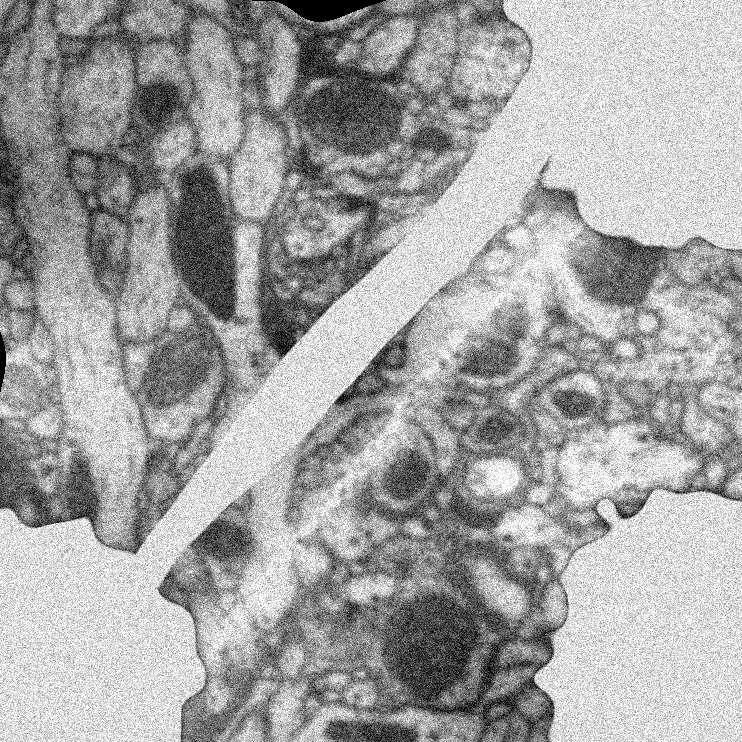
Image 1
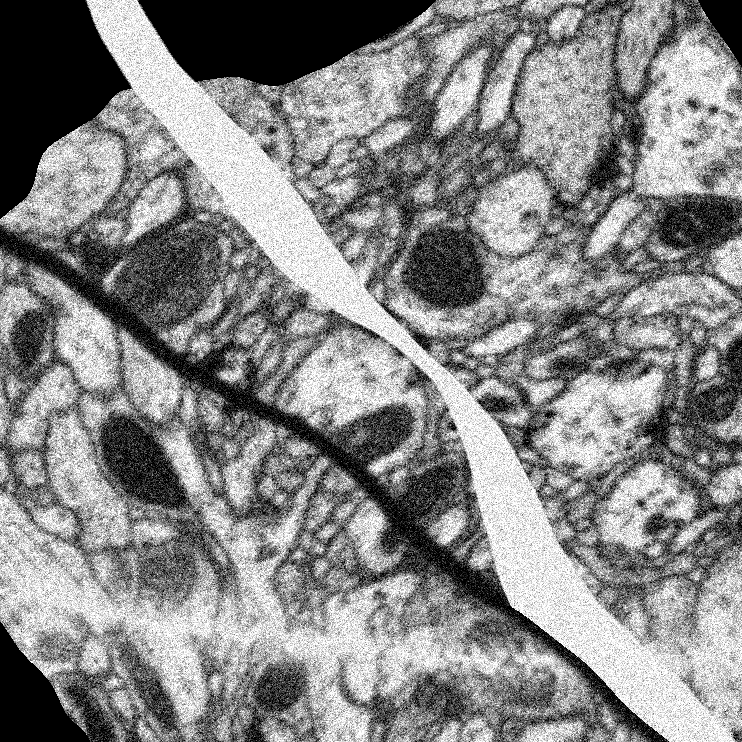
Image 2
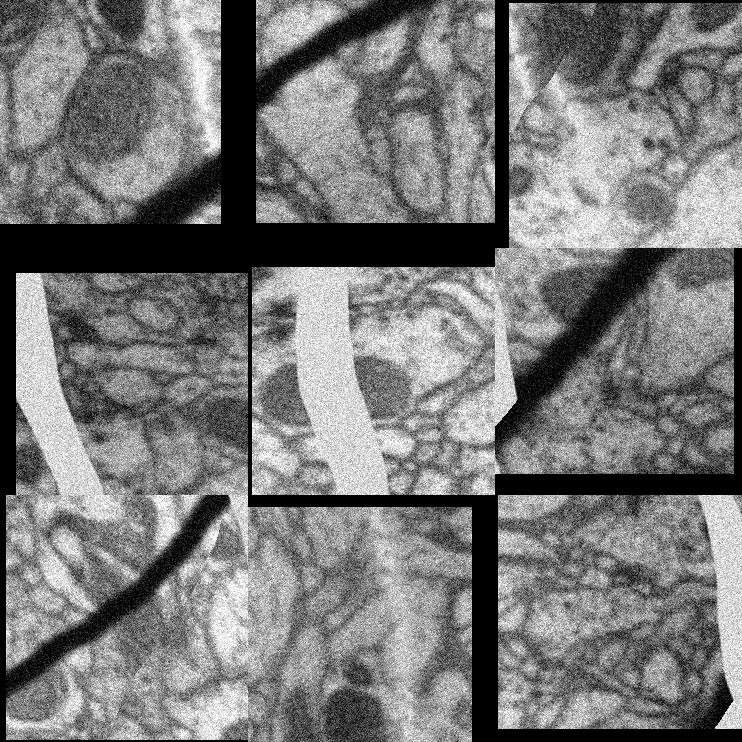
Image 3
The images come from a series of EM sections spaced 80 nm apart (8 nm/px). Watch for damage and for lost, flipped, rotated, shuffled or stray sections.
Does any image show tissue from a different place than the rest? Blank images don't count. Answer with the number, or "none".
none

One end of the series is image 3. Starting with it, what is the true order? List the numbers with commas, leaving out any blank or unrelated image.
3, 1, 2

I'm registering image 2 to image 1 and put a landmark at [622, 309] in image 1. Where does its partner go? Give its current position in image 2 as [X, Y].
[480, 309]

